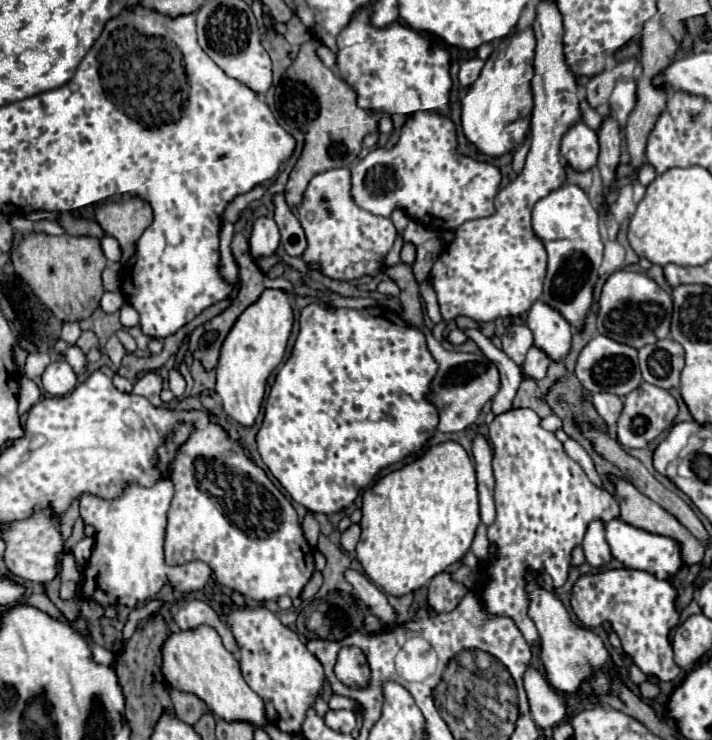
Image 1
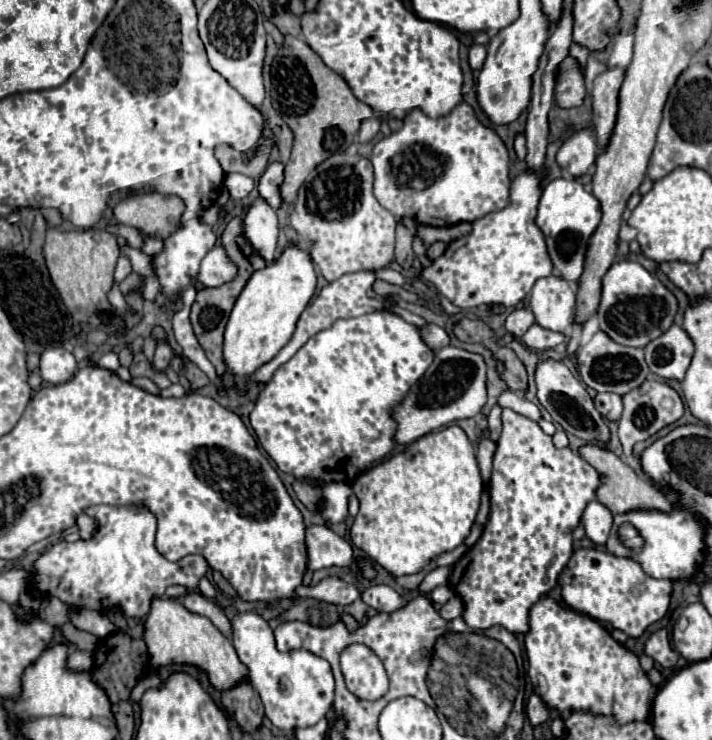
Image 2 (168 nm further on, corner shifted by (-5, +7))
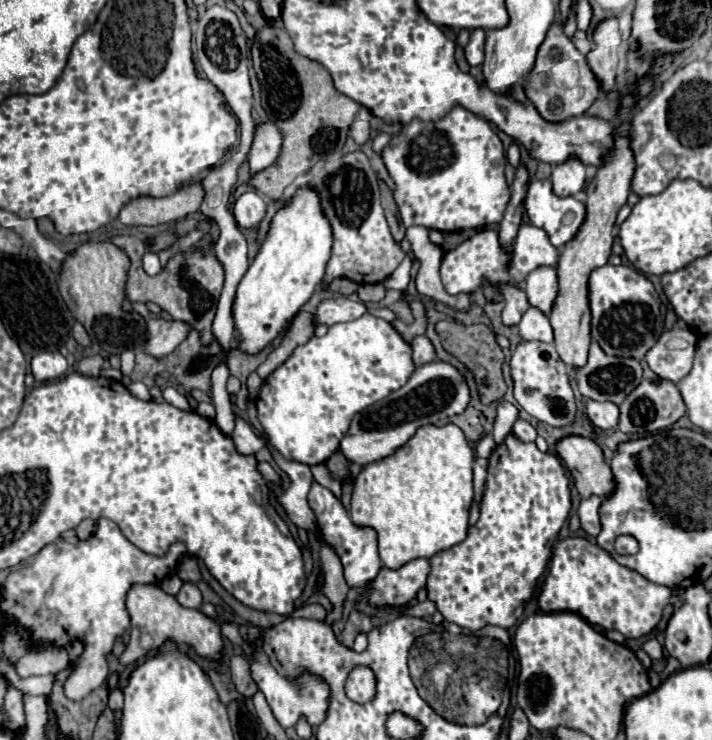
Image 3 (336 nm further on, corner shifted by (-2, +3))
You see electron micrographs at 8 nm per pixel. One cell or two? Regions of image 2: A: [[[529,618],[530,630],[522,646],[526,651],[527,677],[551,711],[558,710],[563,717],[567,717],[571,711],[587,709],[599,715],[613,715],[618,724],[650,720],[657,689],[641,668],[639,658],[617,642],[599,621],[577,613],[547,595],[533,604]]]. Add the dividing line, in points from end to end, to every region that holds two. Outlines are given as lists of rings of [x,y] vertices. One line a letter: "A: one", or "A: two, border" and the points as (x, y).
A: one

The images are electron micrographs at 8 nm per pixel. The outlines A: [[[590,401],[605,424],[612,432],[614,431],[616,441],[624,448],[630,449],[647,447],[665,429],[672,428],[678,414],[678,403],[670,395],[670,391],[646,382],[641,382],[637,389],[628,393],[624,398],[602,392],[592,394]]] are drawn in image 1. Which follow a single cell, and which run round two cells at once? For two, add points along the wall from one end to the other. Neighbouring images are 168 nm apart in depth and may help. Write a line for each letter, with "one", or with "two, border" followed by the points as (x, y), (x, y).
A: two, border (624, 398), (622, 411), (615, 423), (614, 431)

